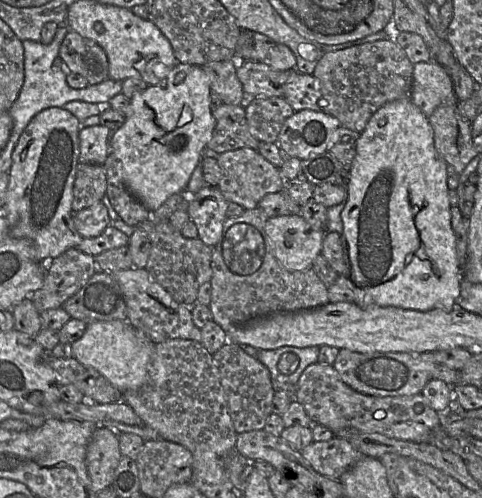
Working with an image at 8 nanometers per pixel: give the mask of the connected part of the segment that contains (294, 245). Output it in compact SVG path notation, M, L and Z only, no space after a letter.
M279 216L269 218L265 231L270 239L274 256L289 271L312 268L315 258L321 254L326 231L315 230L302 216Z

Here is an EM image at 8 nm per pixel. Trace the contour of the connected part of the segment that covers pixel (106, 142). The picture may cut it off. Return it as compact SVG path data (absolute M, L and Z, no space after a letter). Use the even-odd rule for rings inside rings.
M103 125L82 127L79 131L80 163L101 165L110 154L110 141L114 131Z

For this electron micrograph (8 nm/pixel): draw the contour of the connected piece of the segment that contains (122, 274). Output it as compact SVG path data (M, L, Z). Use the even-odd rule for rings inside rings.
M144 268L109 272L118 282L126 304L127 322L153 343L172 339L202 342L201 329L193 322L190 307L176 302Z

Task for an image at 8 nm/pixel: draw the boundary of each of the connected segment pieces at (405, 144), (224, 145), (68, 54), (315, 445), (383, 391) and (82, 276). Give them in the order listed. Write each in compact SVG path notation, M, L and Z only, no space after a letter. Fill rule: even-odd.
M409 98L398 99L385 104L370 118L357 140L356 155L348 169L346 190L347 199L341 212L343 221L343 233L341 236L343 256L346 263L346 273L343 277L345 277L348 287L354 293L354 303L361 307L374 304L382 307L393 306L417 311L429 311L432 309L452 310L460 294L463 269L460 268L457 258L456 237L451 224L447 164L435 149L433 131L428 118Z
M244 103L243 105L222 104L212 110L212 115L215 119L215 128L207 144L207 149L215 152L215 158L220 153L240 148L251 148L257 151L260 141L249 131Z
M67 31L60 45L59 57L70 73L83 76L90 85L109 78L109 61L105 50L76 31Z
M339 436L327 441L313 441L300 452L316 472L334 480L339 480L363 457L346 438Z
M340 349L332 365L340 378L357 392L376 397L413 396L422 392L438 364L433 352L367 352Z
M77 248L68 249L46 264L48 268L42 287L29 296L29 299L39 313L63 307L63 304L76 294L98 270L94 256L88 255Z

